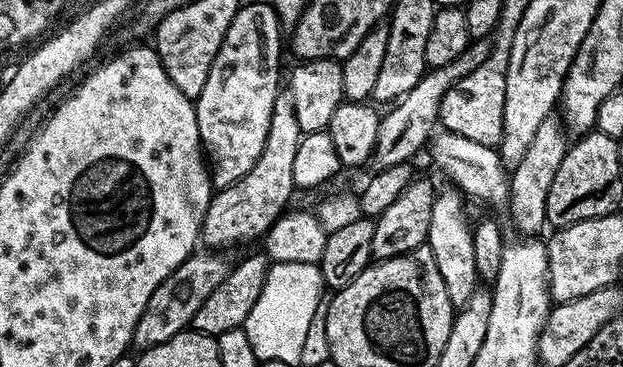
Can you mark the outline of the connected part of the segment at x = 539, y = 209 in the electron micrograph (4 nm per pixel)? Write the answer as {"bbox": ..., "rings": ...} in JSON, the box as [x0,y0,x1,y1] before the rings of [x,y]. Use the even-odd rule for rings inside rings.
{"bbox":[509,115,569,237],"rings":[[[554,115],[547,116],[545,122],[541,122],[537,134],[533,134],[533,142],[529,142],[525,158],[521,158],[521,162],[510,169],[509,209],[515,219],[516,230],[524,237],[538,237],[539,231],[547,224],[547,195],[549,186],[553,186],[553,174],[557,174],[557,166],[561,166],[561,158],[565,158],[569,147],[566,138],[564,125]]]}

